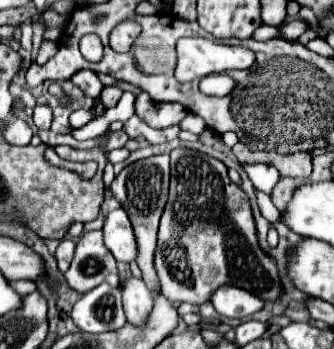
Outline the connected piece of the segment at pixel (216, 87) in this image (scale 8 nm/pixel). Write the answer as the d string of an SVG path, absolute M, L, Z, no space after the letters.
M209 75L201 79L201 91L205 95L227 95L235 87L235 81L227 75Z

